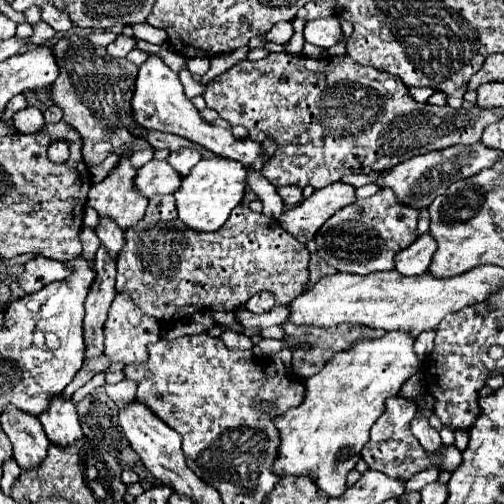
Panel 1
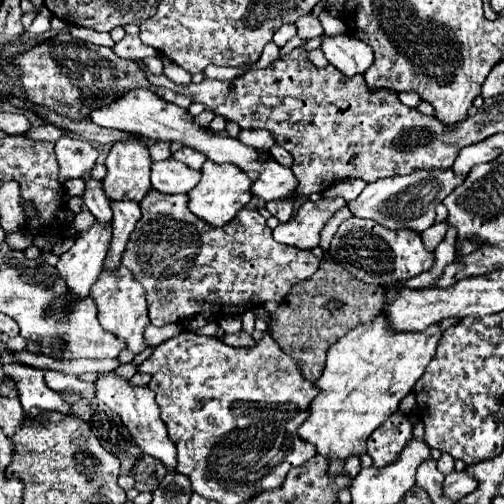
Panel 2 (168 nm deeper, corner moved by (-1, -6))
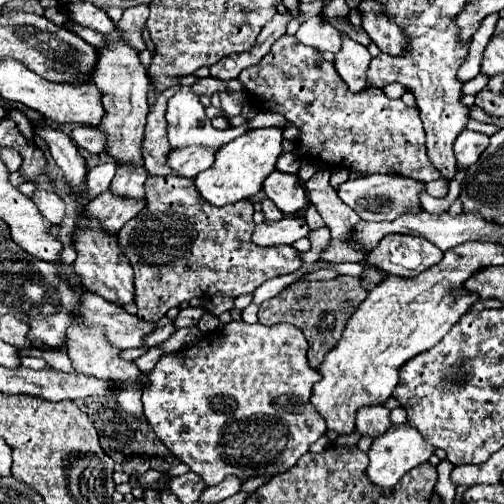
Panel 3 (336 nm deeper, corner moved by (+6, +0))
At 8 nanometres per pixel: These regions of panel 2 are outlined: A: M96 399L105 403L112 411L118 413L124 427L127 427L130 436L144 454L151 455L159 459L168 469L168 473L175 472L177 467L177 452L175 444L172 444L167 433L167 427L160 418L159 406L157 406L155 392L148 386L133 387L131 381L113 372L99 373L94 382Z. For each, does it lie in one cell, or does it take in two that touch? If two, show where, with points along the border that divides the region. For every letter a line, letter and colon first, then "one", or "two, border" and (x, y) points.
A: one

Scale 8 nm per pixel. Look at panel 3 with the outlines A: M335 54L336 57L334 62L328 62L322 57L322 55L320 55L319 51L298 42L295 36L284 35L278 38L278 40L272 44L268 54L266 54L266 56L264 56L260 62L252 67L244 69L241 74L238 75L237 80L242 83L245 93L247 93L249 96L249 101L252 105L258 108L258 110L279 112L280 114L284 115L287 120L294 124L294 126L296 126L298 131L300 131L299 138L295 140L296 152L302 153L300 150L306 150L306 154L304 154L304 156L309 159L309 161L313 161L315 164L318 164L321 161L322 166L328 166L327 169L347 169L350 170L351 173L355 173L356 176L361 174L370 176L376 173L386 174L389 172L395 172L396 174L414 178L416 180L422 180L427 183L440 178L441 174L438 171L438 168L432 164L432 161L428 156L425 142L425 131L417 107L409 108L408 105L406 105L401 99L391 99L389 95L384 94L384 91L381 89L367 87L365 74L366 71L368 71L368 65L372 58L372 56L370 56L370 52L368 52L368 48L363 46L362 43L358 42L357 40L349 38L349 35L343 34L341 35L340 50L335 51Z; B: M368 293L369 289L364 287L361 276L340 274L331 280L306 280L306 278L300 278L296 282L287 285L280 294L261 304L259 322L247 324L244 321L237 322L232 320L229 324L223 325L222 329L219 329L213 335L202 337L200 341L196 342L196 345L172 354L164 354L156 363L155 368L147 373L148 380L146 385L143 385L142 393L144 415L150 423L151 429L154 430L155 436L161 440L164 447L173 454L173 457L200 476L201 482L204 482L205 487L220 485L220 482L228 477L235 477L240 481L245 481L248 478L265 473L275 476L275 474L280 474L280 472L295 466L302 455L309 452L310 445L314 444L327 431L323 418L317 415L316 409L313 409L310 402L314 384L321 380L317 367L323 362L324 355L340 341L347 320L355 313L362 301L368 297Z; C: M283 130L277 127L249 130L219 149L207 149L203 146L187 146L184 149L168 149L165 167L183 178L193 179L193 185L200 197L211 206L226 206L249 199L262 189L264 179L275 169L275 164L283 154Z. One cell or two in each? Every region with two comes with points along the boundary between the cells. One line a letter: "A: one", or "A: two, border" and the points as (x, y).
A: two, border (333, 63), (341, 79), (352, 90), (361, 90), (366, 87)
B: two, border (259, 321), (265, 325), (291, 323), (298, 328), (307, 341), (308, 364), (316, 369)
C: two, border (217, 149), (214, 152), (213, 162), (200, 171), (193, 179)

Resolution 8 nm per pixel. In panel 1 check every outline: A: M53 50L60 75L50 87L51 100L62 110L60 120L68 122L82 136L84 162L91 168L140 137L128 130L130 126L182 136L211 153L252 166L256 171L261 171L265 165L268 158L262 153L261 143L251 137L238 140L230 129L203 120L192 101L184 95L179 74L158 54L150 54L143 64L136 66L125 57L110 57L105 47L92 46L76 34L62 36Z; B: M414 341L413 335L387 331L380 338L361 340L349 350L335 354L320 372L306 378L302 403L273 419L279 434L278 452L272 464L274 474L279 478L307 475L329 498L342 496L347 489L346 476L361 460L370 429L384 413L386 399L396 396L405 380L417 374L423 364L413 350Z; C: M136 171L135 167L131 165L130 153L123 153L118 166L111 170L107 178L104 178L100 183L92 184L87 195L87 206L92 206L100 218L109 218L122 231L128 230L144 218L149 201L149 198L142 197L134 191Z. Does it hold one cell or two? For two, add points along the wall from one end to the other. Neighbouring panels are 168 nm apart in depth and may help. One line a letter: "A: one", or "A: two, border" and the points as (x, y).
A: two, border (139, 66), (135, 78), (133, 96), (130, 99), (133, 119), (139, 127)
B: one
C: one

